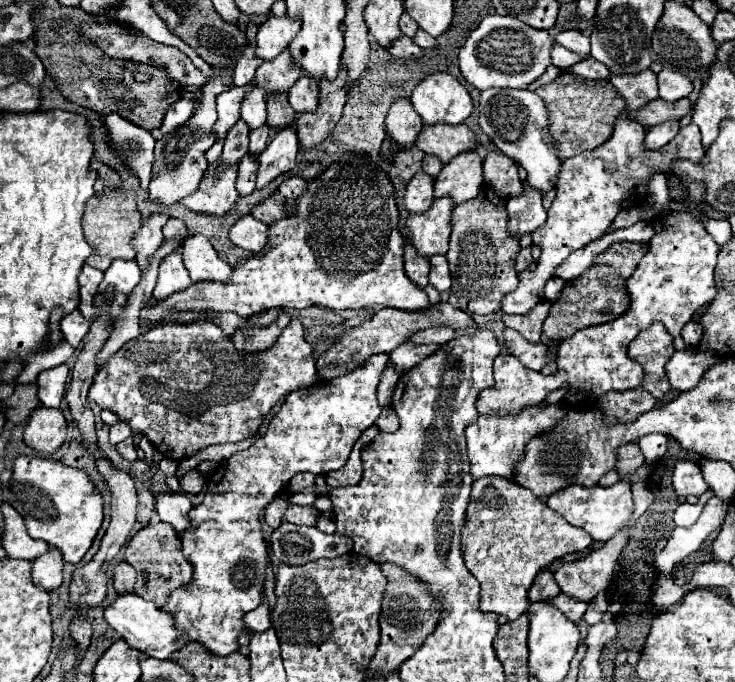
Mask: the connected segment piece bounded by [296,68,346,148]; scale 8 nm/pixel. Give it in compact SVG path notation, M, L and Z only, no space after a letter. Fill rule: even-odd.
M340 68L338 78L328 82L320 80L320 106L316 112L300 114L296 120L296 132L298 132L298 144L302 148L314 148L320 142L324 142L334 126L338 124L342 116L342 108L346 104L346 72Z

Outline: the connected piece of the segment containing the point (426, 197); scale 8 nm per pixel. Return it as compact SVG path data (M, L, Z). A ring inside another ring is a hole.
M418 172L406 186L404 208L410 214L424 214L424 210L428 210L434 200L432 186L434 186L434 178L426 176L424 172Z

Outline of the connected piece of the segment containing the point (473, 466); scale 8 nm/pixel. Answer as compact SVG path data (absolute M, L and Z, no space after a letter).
M540 404L524 408L518 416L510 418L496 418L496 416L480 416L476 422L472 422L466 428L466 440L468 440L468 460L470 460L470 474L474 478L482 476L502 476L512 478L512 466L516 460L524 454L524 446L530 442L532 436L546 432L548 428L554 428L556 422L560 422L566 414L566 408L560 404Z

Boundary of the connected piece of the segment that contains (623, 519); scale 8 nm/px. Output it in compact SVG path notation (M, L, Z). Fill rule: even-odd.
M626 480L616 482L614 486L568 486L562 492L552 494L548 500L548 506L556 512L560 512L572 526L584 528L592 540L596 542L608 542L618 530L622 530L624 526L628 526L632 522L632 514L634 514L634 500L632 500L632 484Z

